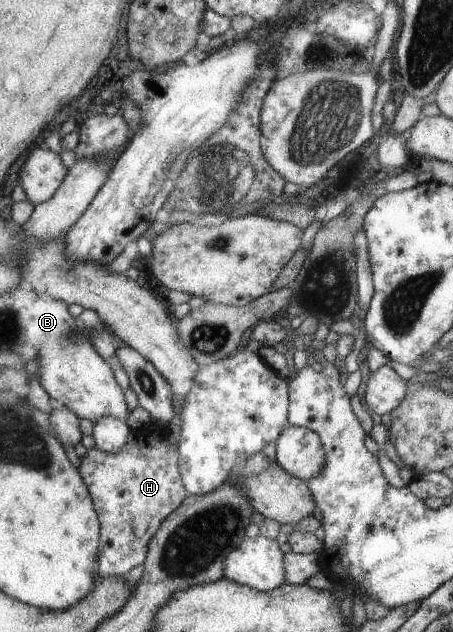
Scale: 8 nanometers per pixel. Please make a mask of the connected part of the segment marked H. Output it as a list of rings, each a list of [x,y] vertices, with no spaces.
[[[152,423],[136,430],[130,429],[127,441],[115,453],[105,453],[95,446],[77,459],[81,477],[88,486],[95,510],[99,514],[99,547],[96,549],[96,568],[100,576],[122,576],[129,569],[143,563],[151,539],[160,525],[189,495],[180,477],[177,442],[169,443],[153,435]]]

